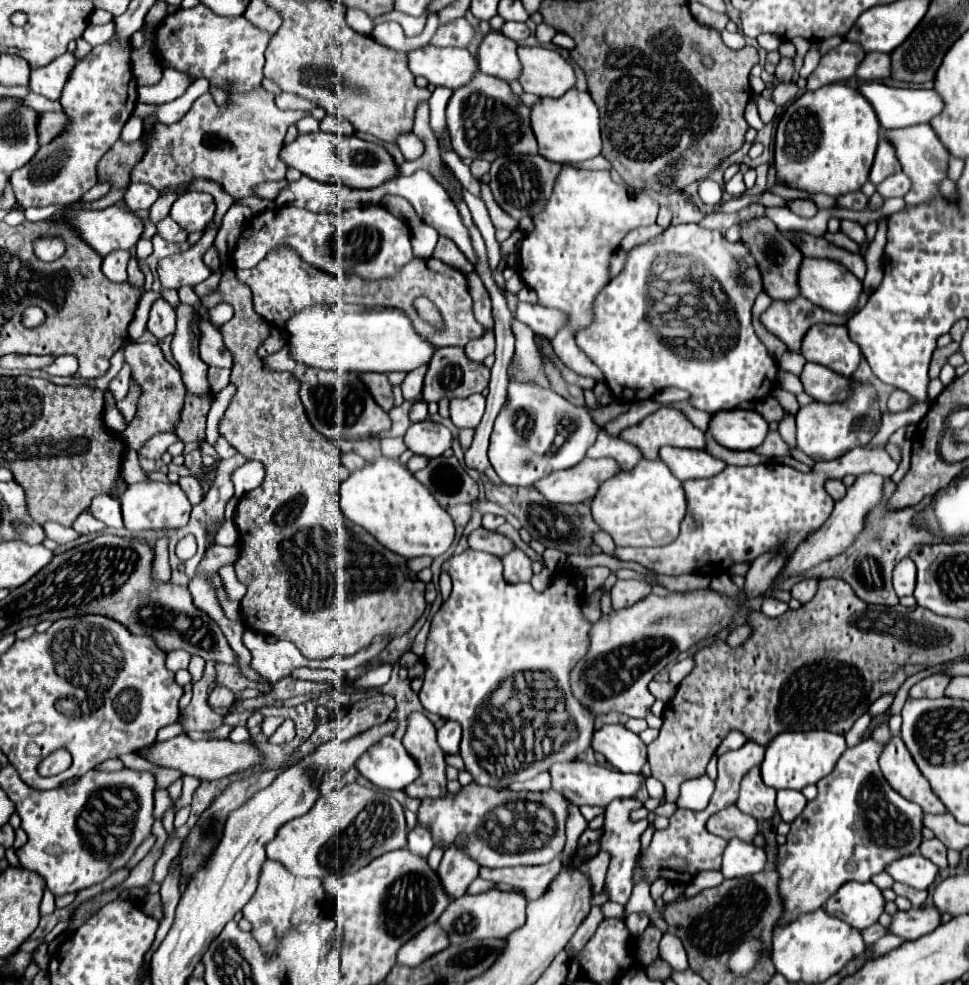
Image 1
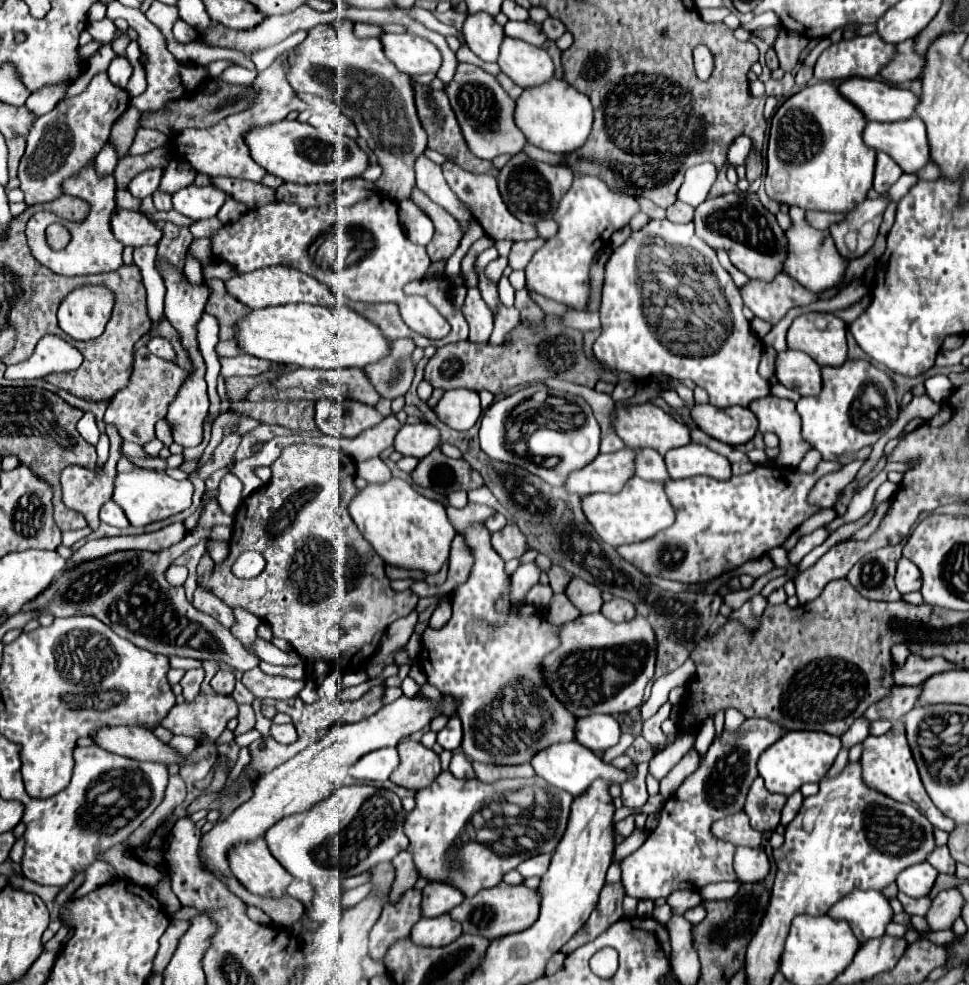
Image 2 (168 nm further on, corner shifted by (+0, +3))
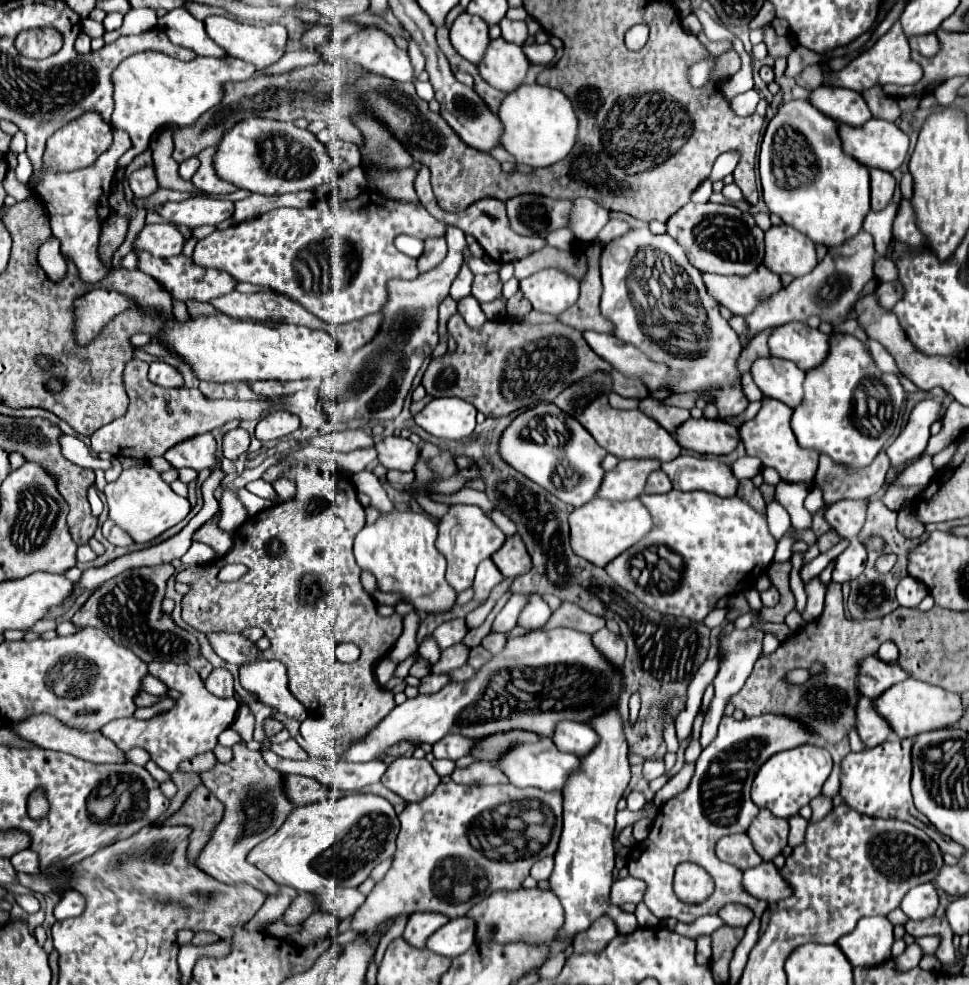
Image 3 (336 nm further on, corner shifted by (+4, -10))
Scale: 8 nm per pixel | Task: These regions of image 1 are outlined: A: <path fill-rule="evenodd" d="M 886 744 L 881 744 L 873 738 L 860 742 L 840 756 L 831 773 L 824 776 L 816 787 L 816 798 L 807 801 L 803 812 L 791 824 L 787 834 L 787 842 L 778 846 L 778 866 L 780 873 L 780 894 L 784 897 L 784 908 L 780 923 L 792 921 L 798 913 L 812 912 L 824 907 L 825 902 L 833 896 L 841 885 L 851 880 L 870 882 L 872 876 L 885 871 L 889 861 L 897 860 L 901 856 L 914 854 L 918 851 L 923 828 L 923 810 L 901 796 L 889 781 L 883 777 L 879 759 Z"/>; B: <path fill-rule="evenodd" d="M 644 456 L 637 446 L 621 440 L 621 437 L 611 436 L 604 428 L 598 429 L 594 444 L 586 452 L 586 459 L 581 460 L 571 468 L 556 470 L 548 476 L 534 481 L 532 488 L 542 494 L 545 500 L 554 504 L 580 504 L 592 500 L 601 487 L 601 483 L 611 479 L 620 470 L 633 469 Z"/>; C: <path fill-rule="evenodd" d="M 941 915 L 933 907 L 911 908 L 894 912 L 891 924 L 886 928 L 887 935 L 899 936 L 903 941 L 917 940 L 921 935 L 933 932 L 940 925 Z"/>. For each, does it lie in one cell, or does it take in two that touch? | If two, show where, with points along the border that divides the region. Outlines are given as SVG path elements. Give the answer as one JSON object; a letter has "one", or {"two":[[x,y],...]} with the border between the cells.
{"A":"one","B":{"two":[[586,459],[611,458],[620,469]]},"C":"one"}

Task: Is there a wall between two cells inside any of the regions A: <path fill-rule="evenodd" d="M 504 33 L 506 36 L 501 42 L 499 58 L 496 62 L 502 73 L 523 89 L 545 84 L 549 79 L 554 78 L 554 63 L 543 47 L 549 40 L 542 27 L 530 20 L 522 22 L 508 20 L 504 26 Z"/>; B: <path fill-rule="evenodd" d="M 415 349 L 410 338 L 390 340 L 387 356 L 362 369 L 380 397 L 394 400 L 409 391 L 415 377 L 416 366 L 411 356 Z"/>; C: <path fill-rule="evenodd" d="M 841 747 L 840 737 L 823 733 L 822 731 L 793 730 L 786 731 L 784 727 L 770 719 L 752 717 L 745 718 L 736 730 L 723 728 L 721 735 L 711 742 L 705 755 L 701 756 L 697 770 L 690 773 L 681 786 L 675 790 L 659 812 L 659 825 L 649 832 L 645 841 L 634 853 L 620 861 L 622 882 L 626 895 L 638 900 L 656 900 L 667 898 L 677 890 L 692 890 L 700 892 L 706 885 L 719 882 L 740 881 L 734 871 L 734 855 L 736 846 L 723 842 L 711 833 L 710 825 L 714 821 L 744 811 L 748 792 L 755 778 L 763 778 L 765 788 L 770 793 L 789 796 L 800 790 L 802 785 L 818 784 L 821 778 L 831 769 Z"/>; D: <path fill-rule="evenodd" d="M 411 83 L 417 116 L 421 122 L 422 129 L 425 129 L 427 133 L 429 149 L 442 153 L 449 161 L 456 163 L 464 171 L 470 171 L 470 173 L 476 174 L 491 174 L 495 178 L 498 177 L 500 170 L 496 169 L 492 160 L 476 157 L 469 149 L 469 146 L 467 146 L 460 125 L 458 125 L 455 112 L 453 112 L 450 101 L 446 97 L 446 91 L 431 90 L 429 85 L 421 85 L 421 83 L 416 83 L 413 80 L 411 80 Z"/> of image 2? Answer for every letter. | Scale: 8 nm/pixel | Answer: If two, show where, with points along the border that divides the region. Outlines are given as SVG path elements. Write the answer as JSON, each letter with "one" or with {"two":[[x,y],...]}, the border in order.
{"A":{"two":[[506,36],[520,38],[535,46],[542,47]]},"B":"one","C":{"two":[[786,731],[758,757],[756,763],[758,775]]},"D":"one"}

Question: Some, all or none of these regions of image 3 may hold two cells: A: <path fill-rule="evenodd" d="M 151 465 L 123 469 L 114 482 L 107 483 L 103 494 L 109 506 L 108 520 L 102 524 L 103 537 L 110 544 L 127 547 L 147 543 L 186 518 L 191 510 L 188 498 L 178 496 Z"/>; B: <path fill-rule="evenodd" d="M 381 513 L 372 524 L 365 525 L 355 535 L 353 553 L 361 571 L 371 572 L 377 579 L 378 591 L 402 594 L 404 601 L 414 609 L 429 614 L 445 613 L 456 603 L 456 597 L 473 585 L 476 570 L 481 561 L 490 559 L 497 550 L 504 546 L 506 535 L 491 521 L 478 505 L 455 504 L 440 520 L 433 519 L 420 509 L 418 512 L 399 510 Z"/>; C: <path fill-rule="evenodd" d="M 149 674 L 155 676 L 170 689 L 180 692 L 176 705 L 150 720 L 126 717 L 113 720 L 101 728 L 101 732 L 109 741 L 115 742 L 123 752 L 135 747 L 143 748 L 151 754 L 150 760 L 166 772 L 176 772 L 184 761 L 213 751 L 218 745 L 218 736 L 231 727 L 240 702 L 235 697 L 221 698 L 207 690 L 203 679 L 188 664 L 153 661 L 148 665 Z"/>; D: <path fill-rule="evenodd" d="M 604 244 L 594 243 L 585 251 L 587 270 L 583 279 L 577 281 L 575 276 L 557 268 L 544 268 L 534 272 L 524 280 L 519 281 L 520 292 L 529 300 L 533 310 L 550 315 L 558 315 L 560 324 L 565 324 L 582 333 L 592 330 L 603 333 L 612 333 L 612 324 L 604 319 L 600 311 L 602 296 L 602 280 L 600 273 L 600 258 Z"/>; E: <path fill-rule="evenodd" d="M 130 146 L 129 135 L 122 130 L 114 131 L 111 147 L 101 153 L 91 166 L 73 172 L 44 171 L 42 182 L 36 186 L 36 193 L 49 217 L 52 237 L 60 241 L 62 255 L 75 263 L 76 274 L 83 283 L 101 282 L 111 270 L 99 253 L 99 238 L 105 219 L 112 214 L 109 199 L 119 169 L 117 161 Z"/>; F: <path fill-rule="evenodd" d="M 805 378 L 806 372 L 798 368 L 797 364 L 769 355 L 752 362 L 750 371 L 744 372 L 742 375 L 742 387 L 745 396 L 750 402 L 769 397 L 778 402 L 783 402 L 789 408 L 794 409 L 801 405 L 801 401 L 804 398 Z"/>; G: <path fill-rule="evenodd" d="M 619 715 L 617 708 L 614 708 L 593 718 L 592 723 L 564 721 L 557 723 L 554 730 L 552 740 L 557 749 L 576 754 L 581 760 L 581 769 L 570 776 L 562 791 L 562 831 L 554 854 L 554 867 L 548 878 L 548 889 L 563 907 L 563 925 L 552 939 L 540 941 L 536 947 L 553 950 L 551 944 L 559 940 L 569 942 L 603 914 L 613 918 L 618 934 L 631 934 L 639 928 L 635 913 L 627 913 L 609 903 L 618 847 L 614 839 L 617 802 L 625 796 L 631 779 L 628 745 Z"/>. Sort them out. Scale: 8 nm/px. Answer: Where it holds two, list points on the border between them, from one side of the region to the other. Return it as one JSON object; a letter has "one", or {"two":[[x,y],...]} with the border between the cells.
{"A":{"two":[[109,519],[112,519],[134,542]]},"B":{"two":[[437,520],[435,546],[446,562],[446,582],[457,594]]},"C":"one","D":{"two":[[580,281],[577,299],[572,306],[558,315]]},"E":"one","F":{"two":[[750,371],[754,383],[764,396]]},"G":{"two":[[590,723],[599,739],[595,747],[580,759]]}}

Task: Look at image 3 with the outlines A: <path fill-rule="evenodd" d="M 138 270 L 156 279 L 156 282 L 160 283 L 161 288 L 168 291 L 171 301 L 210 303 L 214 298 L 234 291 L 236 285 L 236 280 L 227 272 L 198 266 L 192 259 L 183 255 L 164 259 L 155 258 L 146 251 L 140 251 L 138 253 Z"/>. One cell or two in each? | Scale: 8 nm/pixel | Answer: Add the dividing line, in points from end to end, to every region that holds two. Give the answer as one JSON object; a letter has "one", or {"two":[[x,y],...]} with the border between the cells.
{"A":"one"}

